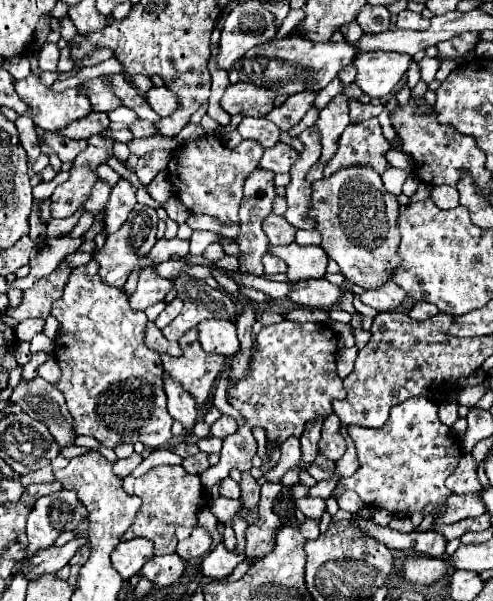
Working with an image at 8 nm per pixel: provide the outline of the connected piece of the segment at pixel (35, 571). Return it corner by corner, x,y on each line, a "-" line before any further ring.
75,536
65,546
53,546
53,548
45,548
45,552
37,552
37,556
33,556
33,564
29,566
29,572
25,572
25,576
29,576
29,580
33,580
47,572
53,574
55,570
63,568
69,562
69,558
73,558
73,554
87,542
89,540
85,536

